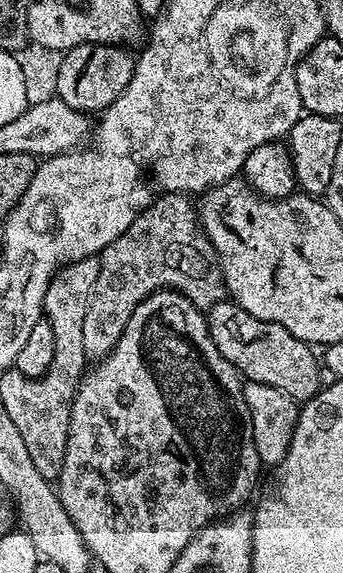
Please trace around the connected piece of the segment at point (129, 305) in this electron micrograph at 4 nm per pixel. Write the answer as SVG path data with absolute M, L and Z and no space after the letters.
M177 193L172 196L173 203L164 203L164 198L158 197L154 199L151 206L143 209L139 213L139 217L135 217L135 221L131 221L131 225L127 225L127 229L123 233L119 233L119 237L115 237L115 241L111 241L111 245L107 245L100 253L99 277L95 281L95 285L91 289L91 297L87 301L87 313L83 316L83 349L85 350L85 358L89 361L100 361L106 359L111 353L111 349L115 349L115 345L119 341L119 337L123 333L123 329L127 325L127 321L131 320L131 313L133 313L138 305L147 297L151 297L157 291L177 291L183 297L187 297L192 301L196 307L208 309L217 303L224 303L227 299L227 292L225 290L225 278L221 272L221 263L217 259L217 251L211 245L211 241L207 237L202 220L197 220L199 216L198 208L195 206L188 194Z

